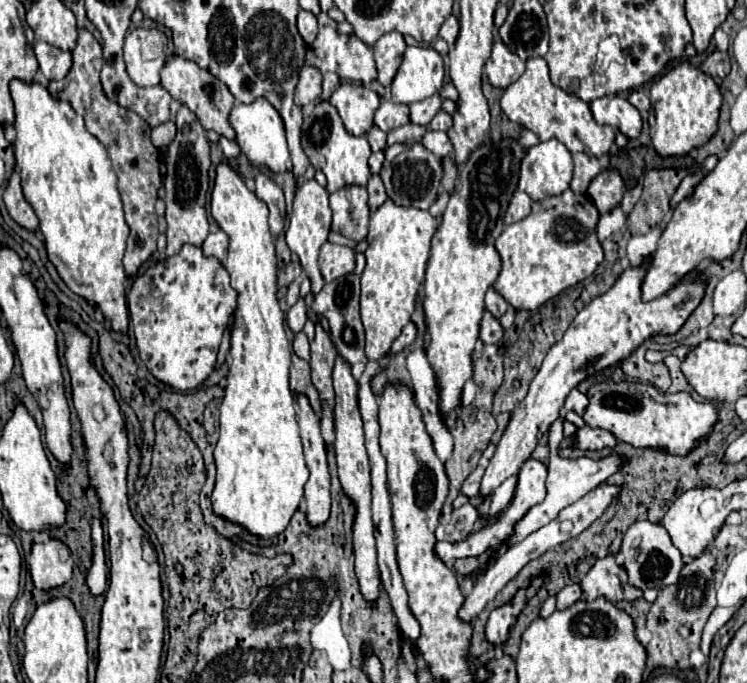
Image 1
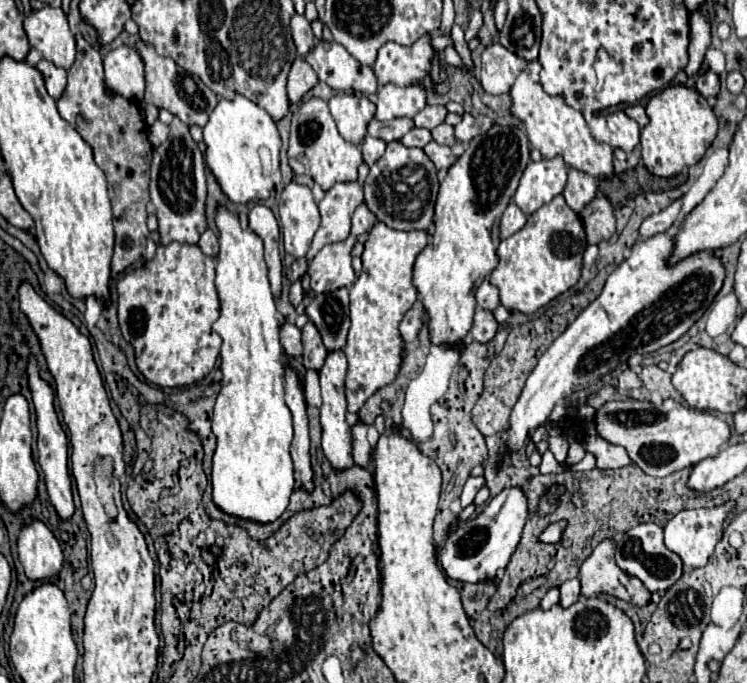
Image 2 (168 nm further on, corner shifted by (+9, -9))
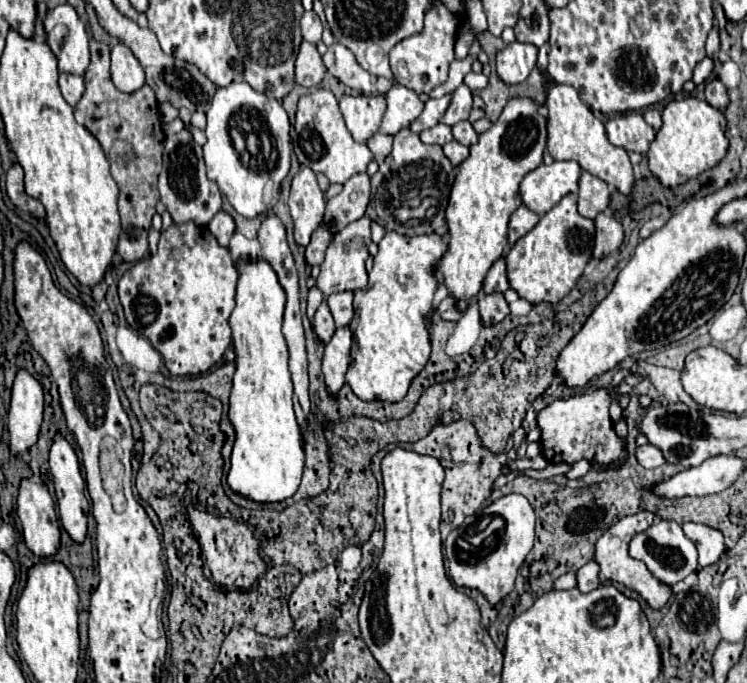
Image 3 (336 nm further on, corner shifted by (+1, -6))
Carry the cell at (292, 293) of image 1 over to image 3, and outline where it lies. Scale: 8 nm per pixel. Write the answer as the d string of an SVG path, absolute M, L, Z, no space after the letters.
M324 301L324 303L320 305L320 309L316 311L314 321L312 321L312 329L314 329L316 337L318 337L318 341L322 341L322 343L328 343L330 337L334 335L336 327L334 327L334 319L332 319L332 315L330 315L330 309L328 309L326 301Z

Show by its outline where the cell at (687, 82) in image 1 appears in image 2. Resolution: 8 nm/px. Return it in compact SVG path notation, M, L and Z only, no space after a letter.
M668 86L654 94L646 106L650 122L642 130L642 162L654 176L672 178L684 168L690 168L702 160L712 140L716 138L718 120L712 106L702 94L686 86Z

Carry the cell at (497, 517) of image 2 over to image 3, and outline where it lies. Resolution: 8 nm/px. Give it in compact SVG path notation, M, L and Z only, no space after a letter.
M504 495L464 519L446 543L448 573L458 587L478 589L490 603L502 601L512 589L520 565L534 545L534 509L524 495Z

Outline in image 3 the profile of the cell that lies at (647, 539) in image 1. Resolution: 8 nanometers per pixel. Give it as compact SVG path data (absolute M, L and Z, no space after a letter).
M656 519L654 525L650 525L646 531L632 537L630 557L642 561L650 569L650 573L666 585L674 585L674 583L682 581L698 567L694 543L682 533L682 527L676 521L664 521L664 519L660 519L660 521Z

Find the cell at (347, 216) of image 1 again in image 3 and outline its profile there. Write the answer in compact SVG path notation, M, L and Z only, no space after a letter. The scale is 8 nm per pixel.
M356 173L344 183L340 195L326 201L324 225L328 225L330 233L338 233L352 221L360 219L366 213L366 205L370 199L370 177L366 173Z

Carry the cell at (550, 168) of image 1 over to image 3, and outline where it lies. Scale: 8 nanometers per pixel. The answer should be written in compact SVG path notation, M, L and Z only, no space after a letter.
M554 161L552 165L542 163L522 179L522 203L538 215L544 215L564 195L578 191L578 177L580 165L576 161Z

